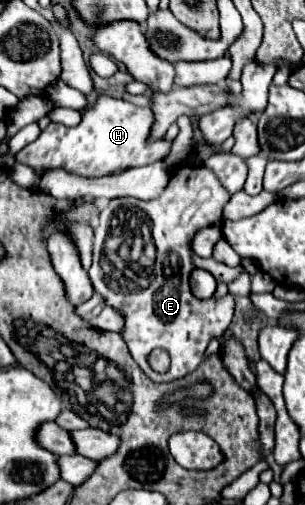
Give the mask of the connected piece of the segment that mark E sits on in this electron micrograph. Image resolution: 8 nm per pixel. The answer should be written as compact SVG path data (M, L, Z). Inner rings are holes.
M183 166L179 170L173 168L171 186L167 186L167 190L159 198L149 200L149 202L143 202L137 198L115 198L115 200L109 200L109 204L99 214L99 224L95 228L93 266L89 270L89 280L93 284L93 290L103 296L103 300L105 300L103 306L111 306L123 316L125 324L121 328L121 336L129 348L129 354L153 382L173 382L177 378L191 374L203 362L203 354L205 354L209 342L213 338L219 340L233 320L234 295L228 293L221 298L213 296L206 300L199 300L191 294L189 278L187 278L187 254L191 254L191 246L189 246L191 238L201 228L207 228L209 224L215 224L217 220L221 220L221 208L225 206L229 196L231 194L219 184L219 180L215 178L215 174L211 170ZM145 222L151 224L151 242L157 250L155 260L149 262L147 268L145 266L141 268L141 262L133 262L129 266L129 258L123 258L117 250L127 250L127 256L129 256L129 238L133 238L131 234L139 232L135 226L143 226ZM153 348L165 348L169 352L171 368L167 374L151 372L149 364L147 364L147 354Z

